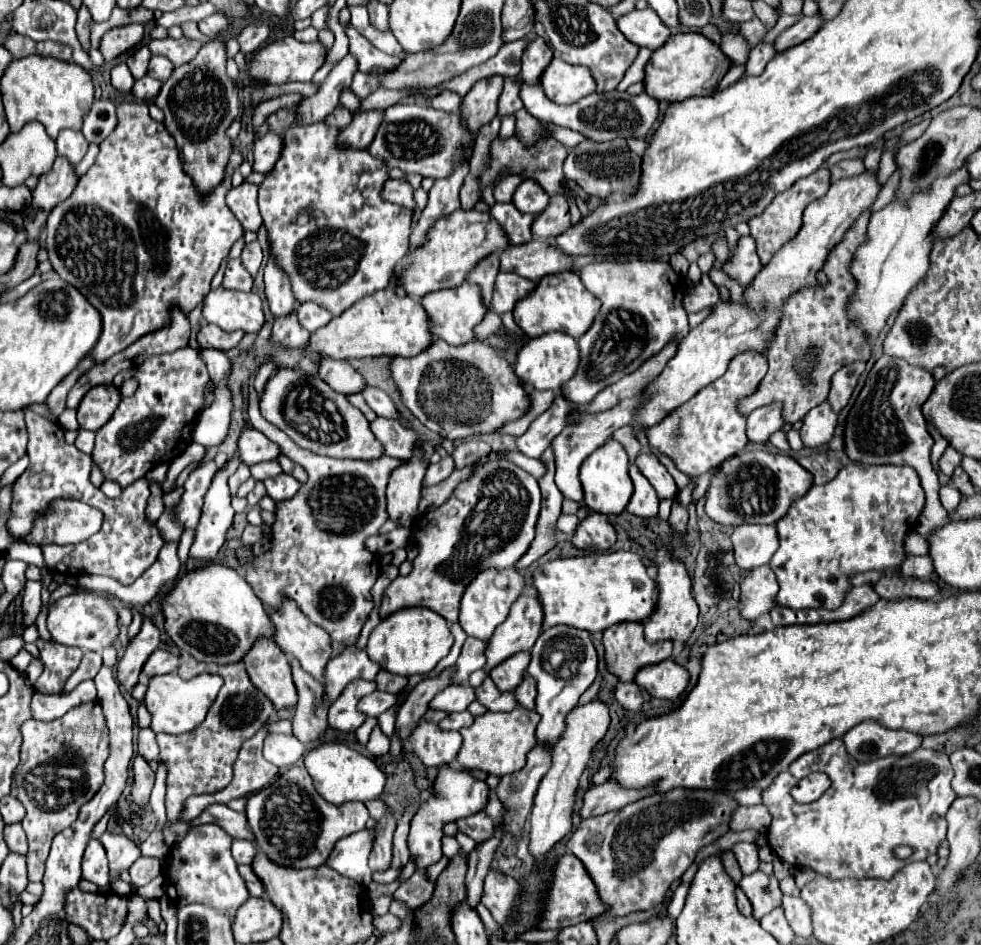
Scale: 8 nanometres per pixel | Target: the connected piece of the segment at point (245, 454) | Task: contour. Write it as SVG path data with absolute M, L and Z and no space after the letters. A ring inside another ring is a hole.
M251 425L241 429L239 449L241 449L241 461L247 465L271 461L271 459L277 459L279 455L279 447Z

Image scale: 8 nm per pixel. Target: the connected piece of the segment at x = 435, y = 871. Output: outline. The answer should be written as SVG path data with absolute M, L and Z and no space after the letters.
M443 855L437 863L433 863L433 865L427 869L427 879L435 883L435 881L437 881L437 877L441 875L441 871L447 867L447 863L449 863L449 857L445 857L445 855Z

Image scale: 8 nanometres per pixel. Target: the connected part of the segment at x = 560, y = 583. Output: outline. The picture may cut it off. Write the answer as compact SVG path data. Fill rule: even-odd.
M633 551L557 557L533 571L533 585L543 609L543 629L569 625L589 633L605 631L611 623L643 621L657 601L655 583Z

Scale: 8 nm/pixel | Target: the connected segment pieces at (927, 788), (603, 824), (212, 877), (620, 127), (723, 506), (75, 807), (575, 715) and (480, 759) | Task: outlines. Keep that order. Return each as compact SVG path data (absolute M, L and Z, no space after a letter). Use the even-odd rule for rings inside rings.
M833 739L827 745L803 753L795 759L781 775L777 775L775 783L763 791L763 805L769 809L773 821L767 831L767 841L779 859L787 861L793 867L809 867L819 875L829 879L865 879L879 877L891 879L899 869L909 863L925 861L929 855L935 855L941 841L947 835L945 813L955 801L955 793L951 789L953 769L945 753L933 749L917 749L905 757L885 757L873 763L855 763L851 767L851 759L845 757L845 745L841 739ZM813 771L823 771L831 779L831 787L813 803L801 805L795 803L789 795L791 787L805 775ZM897 845L911 845L915 853L909 859L897 859L893 849Z
M669 791L665 795L657 795L657 793L647 795L637 803L631 803L619 811L599 815L597 819L581 821L577 831L567 841L567 849L585 865L587 873L591 875L597 887L597 895L601 903L607 907L595 919L613 921L617 917L625 917L635 911L649 911L661 905L665 891L671 887L673 881L677 881L689 869L689 865L695 861L697 851L729 831L733 809L737 809L737 803L731 795L725 793Z
M215 823L189 829L167 857L165 893L175 905L209 903L213 907L227 909L233 917L235 909L243 903L245 897L249 897L249 891L237 873L235 859L231 857L231 835Z
M525 85L521 87L521 101L525 105L525 109L535 115L537 119L579 131L581 135L593 139L593 141L609 141L615 137L645 137L647 131L653 127L653 123L659 117L659 107L657 107L657 99L649 97L647 93L641 95L629 95L629 93L619 93L619 91L611 91L611 93L593 93L587 95L585 99L577 101L573 107L561 107L553 101L547 99L547 95L541 91L539 85Z
M741 453L721 463L717 477L707 489L705 511L711 519L725 525L741 523L777 523L791 507L793 501L803 497L813 485L813 475L805 471L795 459L781 453Z
M89 701L69 709L53 721L29 721L21 727L21 763L13 773L11 795L27 807L23 827L29 839L27 867L29 881L41 881L51 839L71 827L81 805L93 799L105 779L103 763L109 757L109 729L99 701Z
M593 699L593 701L585 703L585 705L575 707L565 717L565 731L561 733L559 741L553 745L553 765L539 783L539 789L535 793L533 811L531 811L531 817L529 817L529 827L531 827L529 851L533 853L535 859L543 859L543 855L557 841L561 841L569 833L569 829L571 829L571 811L573 811L573 803L575 803L575 791L577 791L579 777L581 777L583 769L589 763L591 749L607 733L609 721L611 721L609 707L599 699Z
M517 707L511 713L485 713L475 719L473 727L461 729L463 745L457 753L457 763L463 769L481 769L489 775L511 775L525 767L525 755L535 739L535 729L539 723L537 711L529 711L525 707Z

